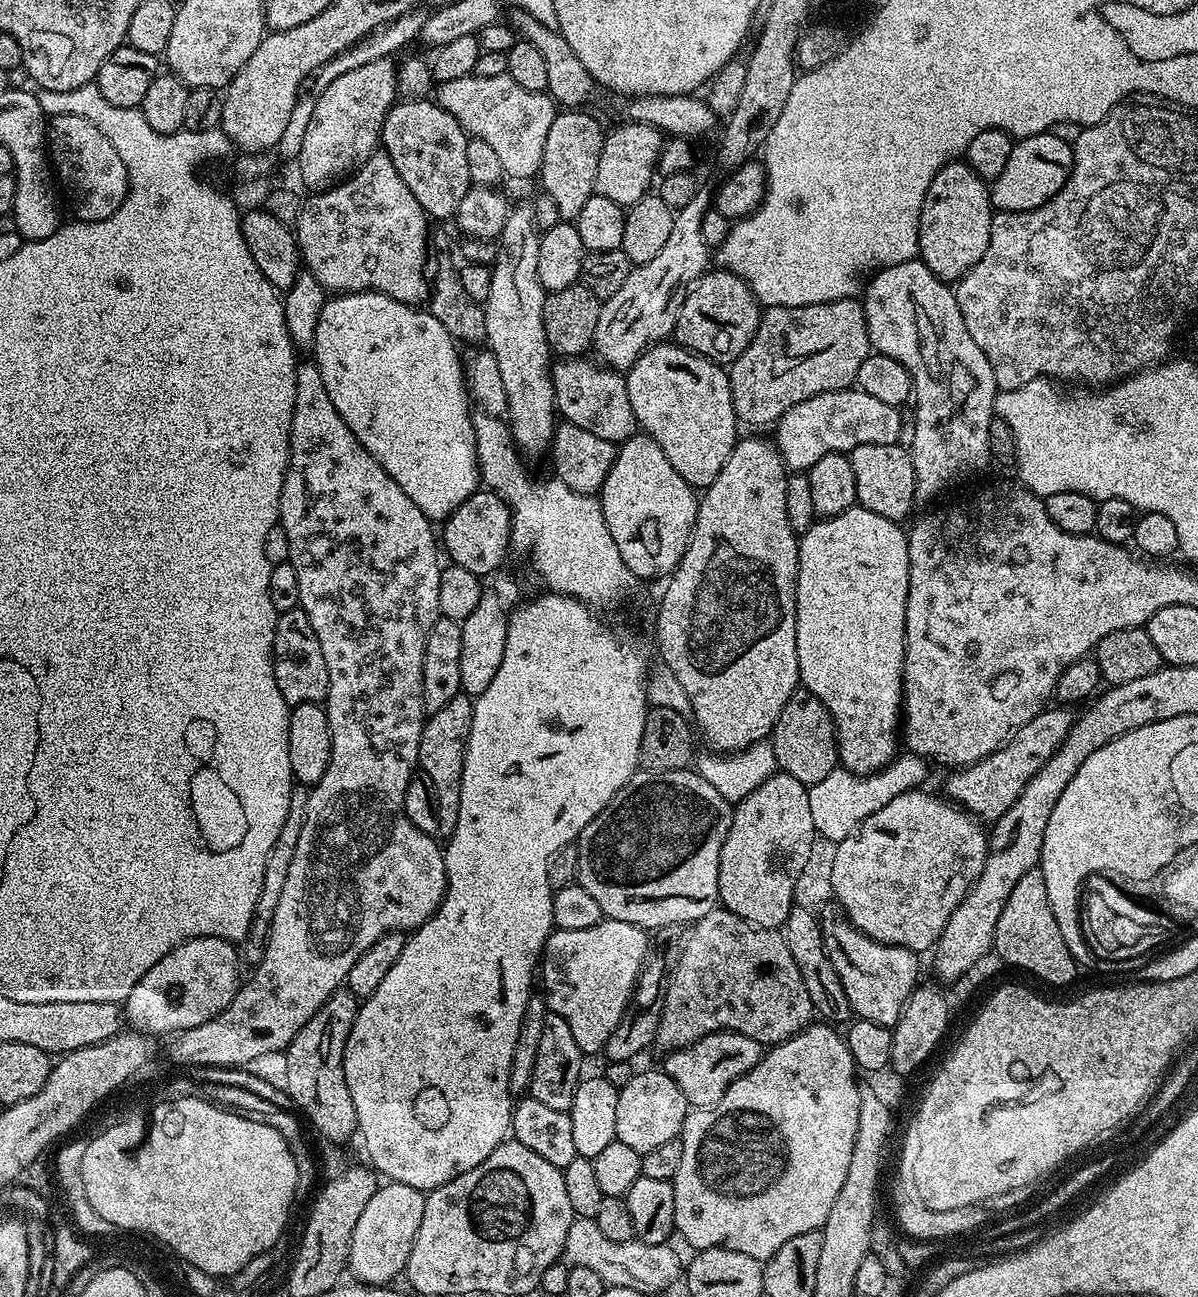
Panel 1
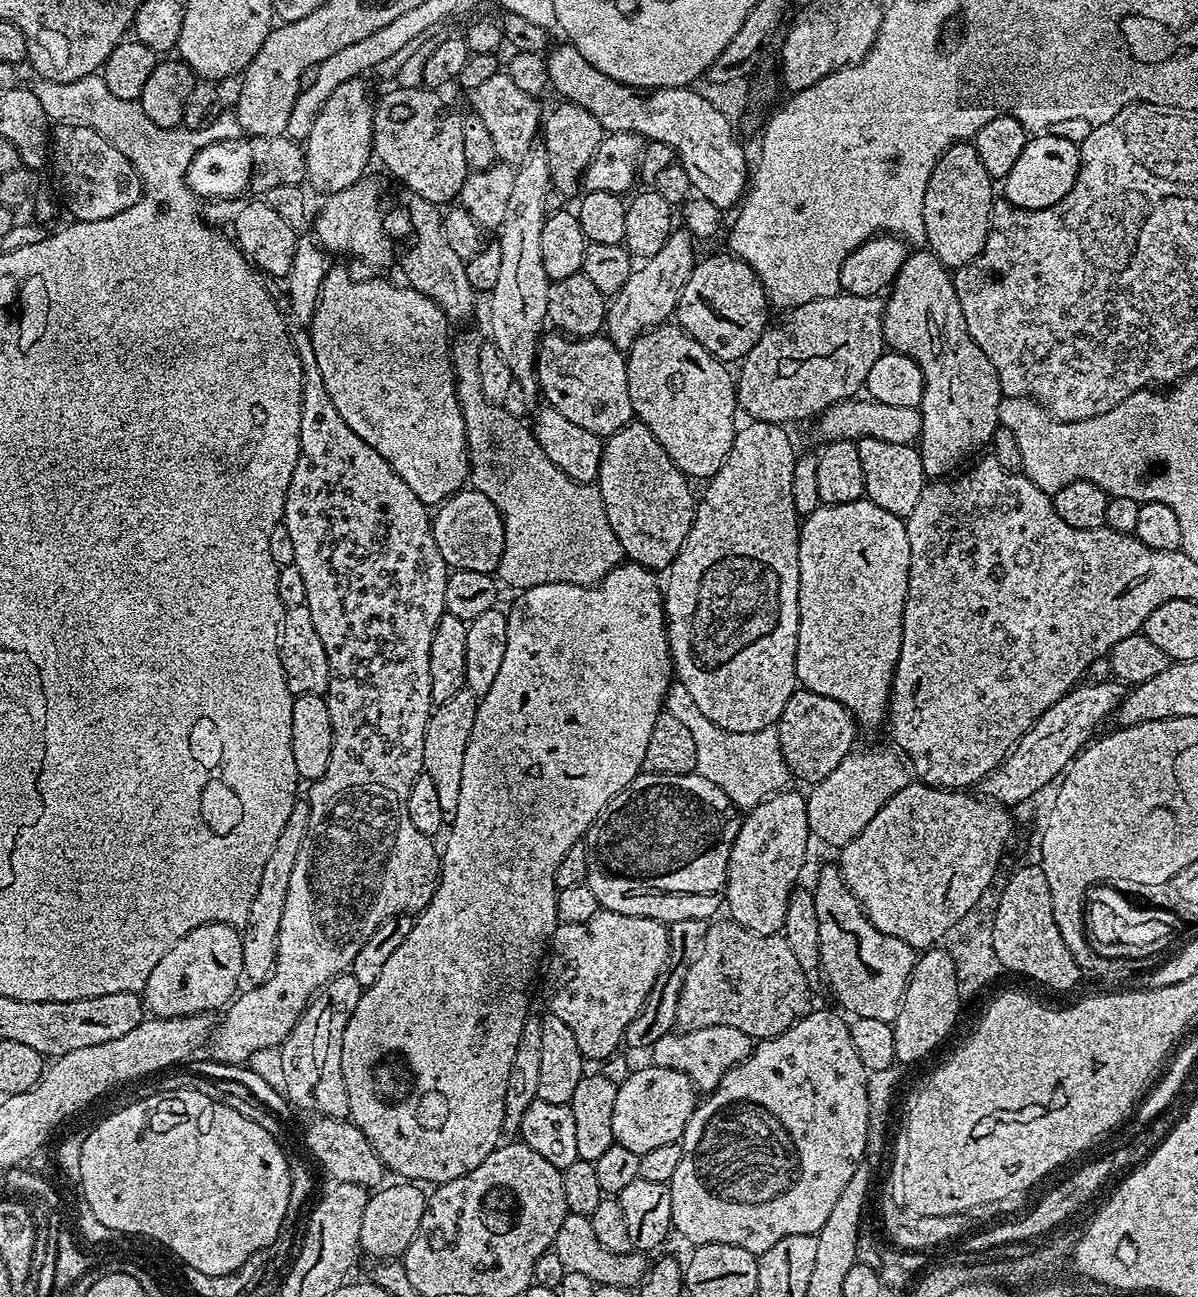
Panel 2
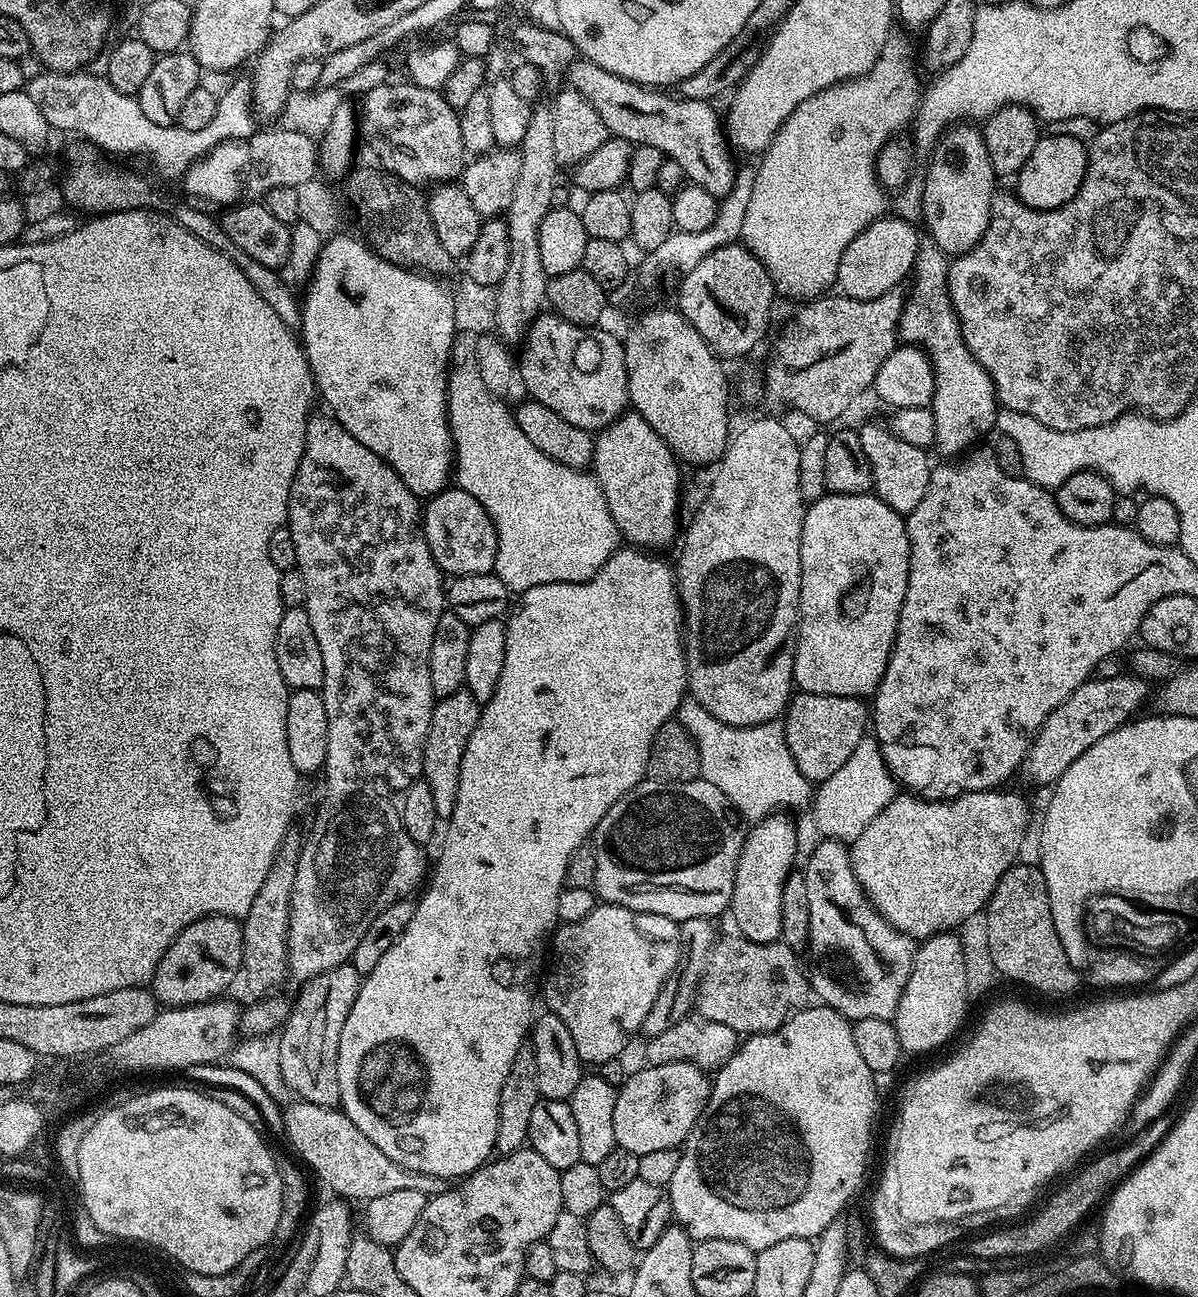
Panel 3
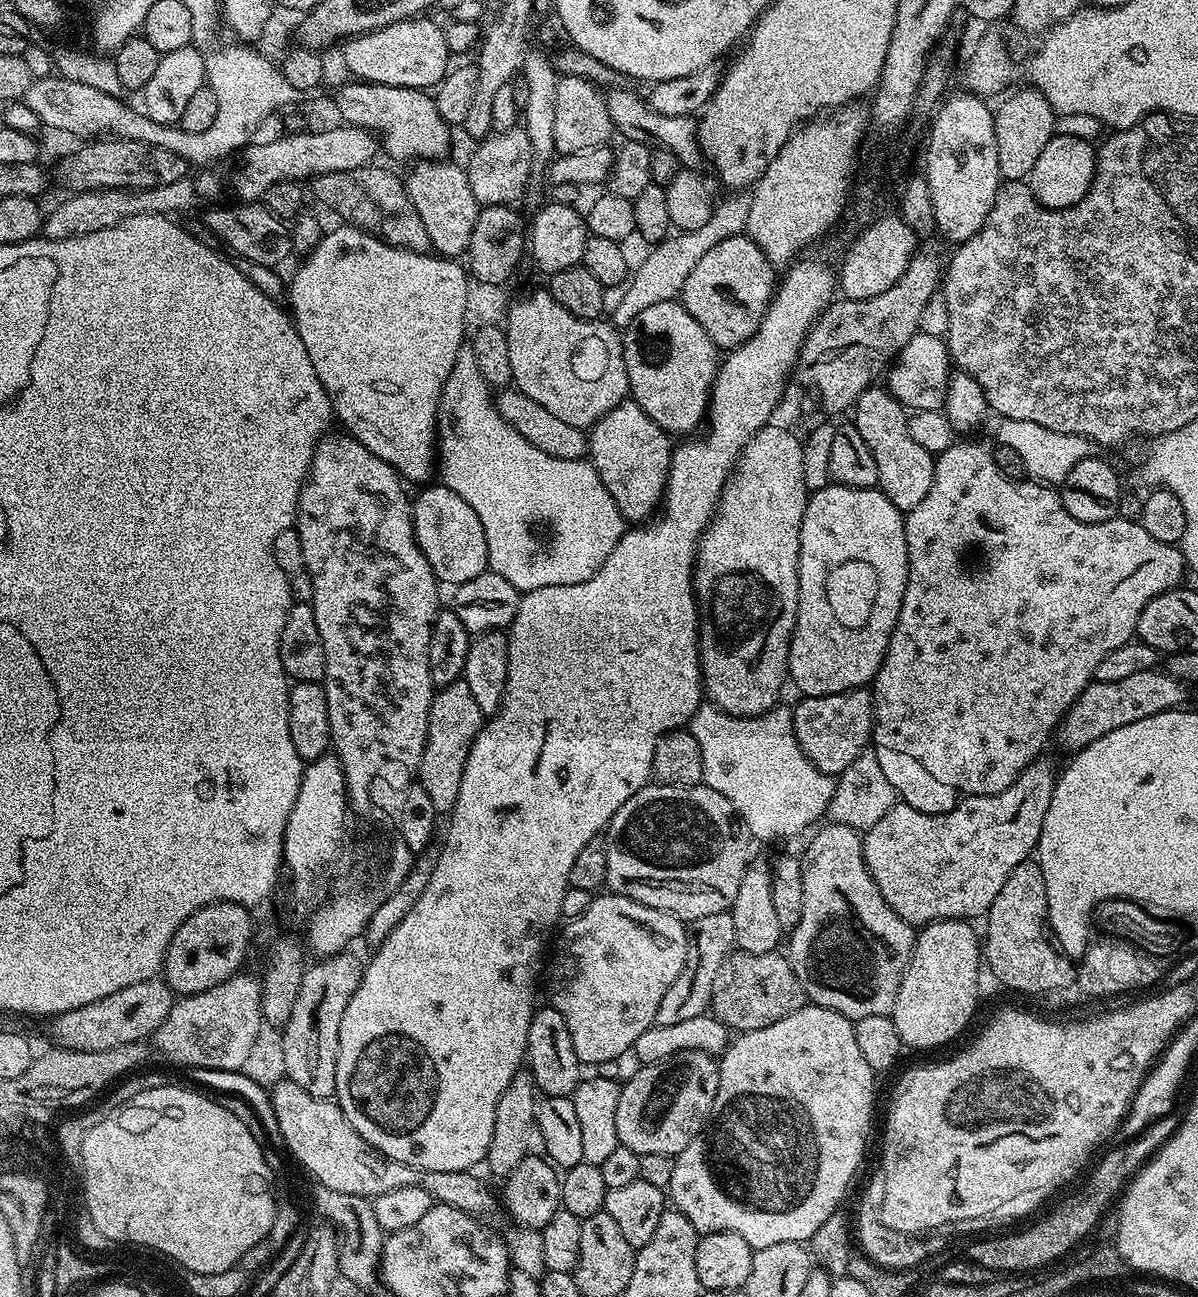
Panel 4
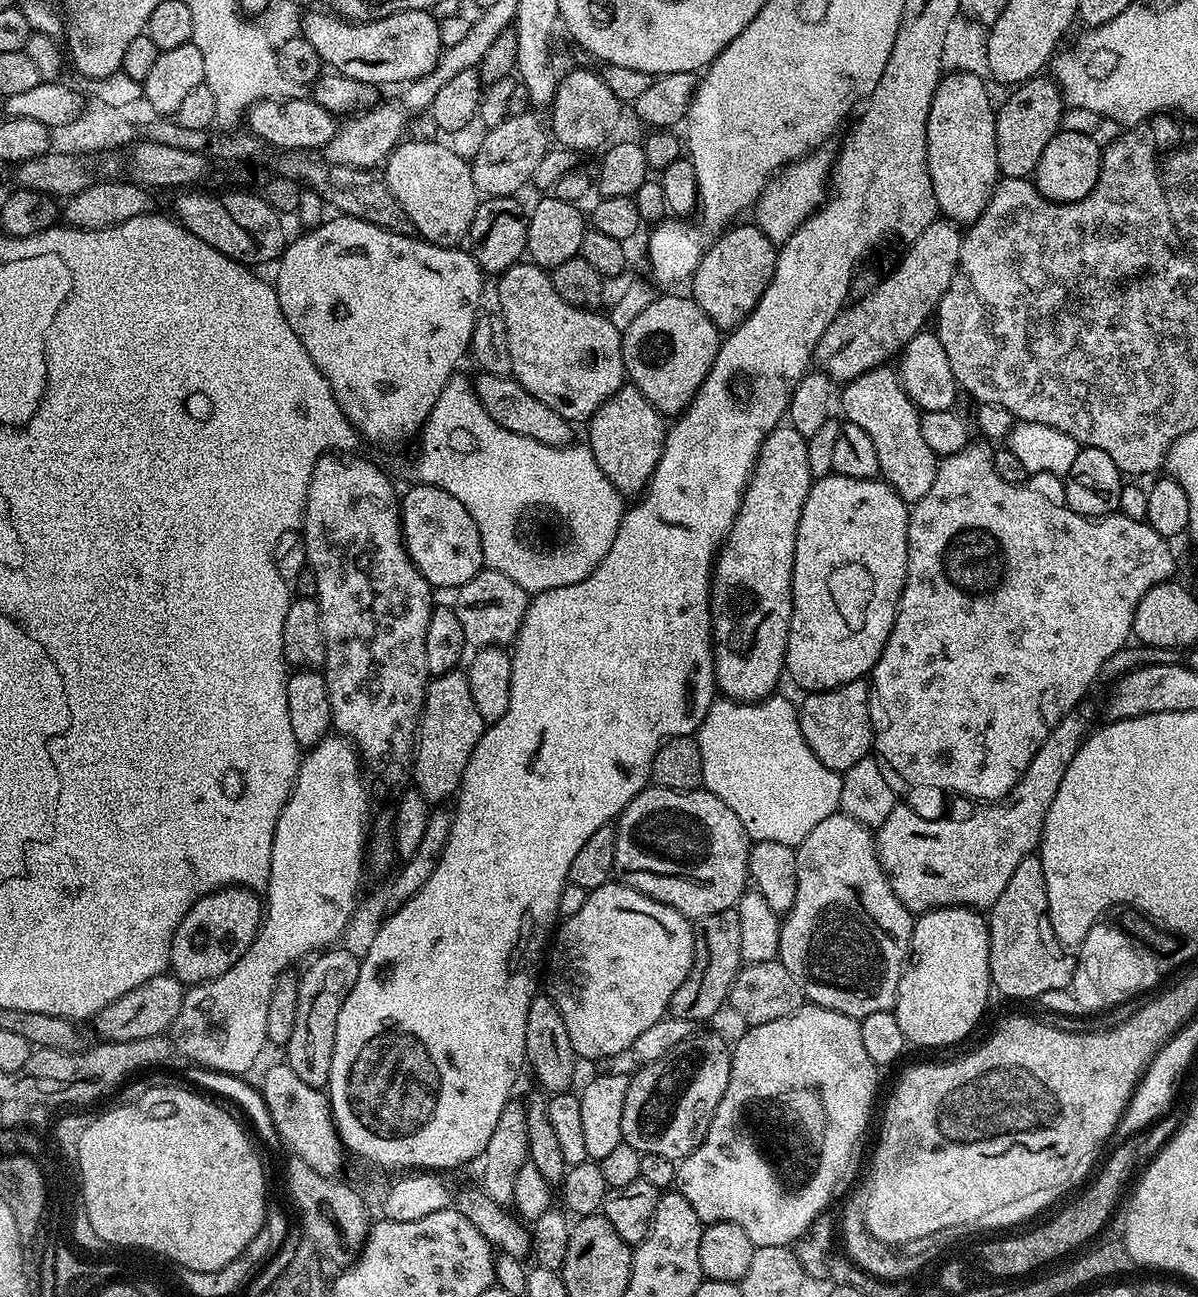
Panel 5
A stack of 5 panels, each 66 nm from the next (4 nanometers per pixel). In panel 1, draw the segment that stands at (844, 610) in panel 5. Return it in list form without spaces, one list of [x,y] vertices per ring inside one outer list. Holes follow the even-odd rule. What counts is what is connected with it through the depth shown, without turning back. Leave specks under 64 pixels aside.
[[[857,506],[837,516],[817,519],[798,543],[796,645],[800,684],[817,696],[832,716],[839,763],[854,774],[869,776],[898,755],[896,736],[898,740],[904,702],[908,538],[897,521]]]

